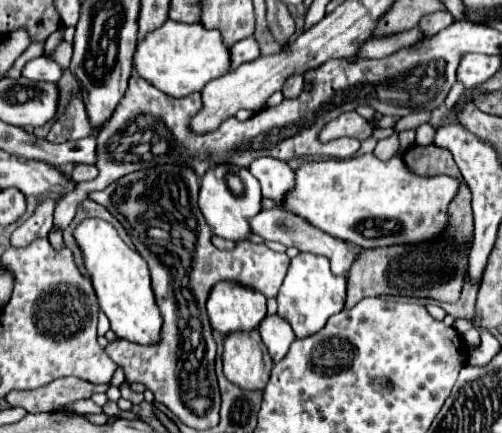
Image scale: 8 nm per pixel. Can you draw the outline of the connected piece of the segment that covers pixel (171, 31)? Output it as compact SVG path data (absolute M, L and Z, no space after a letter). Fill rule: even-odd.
M167 20L139 42L133 66L141 78L147 78L159 90L173 98L185 98L193 92L201 92L209 80L227 74L231 66L231 52L219 30L207 30L203 24L179 24Z

